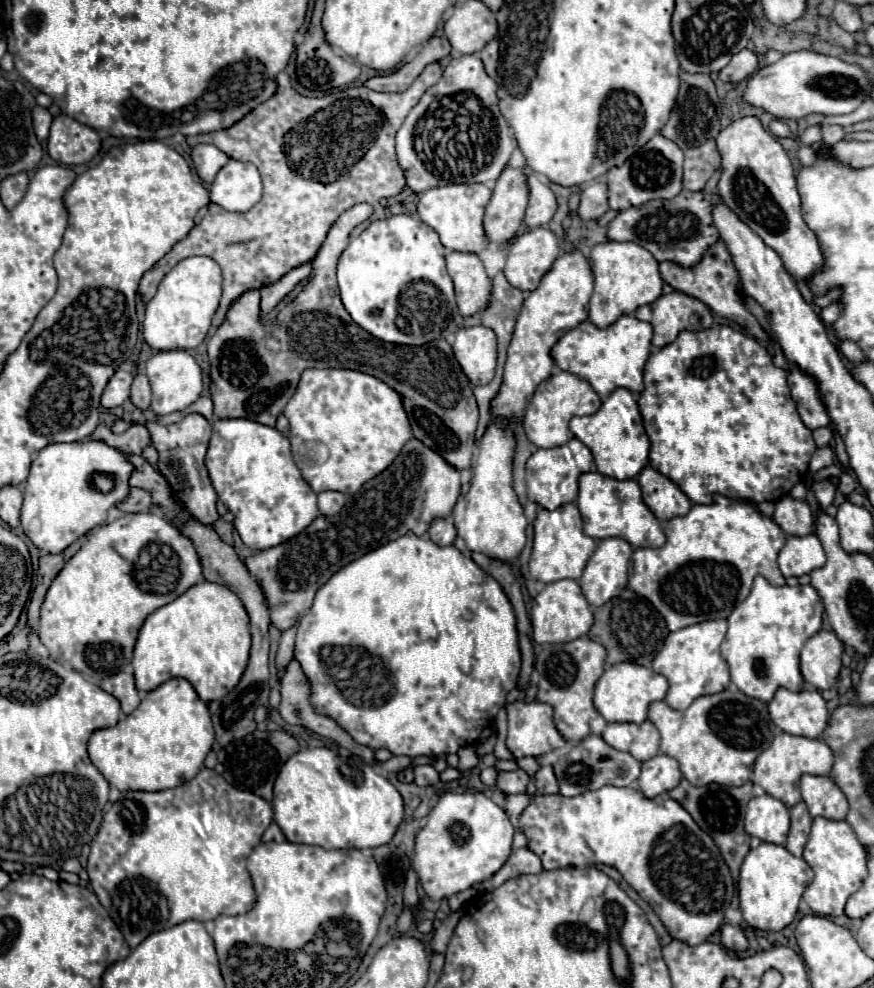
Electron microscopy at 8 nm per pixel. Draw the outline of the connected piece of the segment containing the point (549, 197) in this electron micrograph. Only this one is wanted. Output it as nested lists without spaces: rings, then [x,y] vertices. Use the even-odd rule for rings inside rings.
[[[533,173],[527,175],[527,185],[529,185],[529,205],[523,223],[535,229],[551,221],[553,213],[557,211],[557,201],[551,189],[545,183],[541,183]]]

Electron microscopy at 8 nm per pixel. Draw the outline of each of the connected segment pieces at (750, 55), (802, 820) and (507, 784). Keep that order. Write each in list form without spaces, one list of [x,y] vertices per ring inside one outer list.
[[[743,49],[737,55],[733,55],[733,59],[719,71],[719,79],[729,83],[745,81],[757,69],[757,63],[757,55],[749,49]]]
[[[801,801],[797,803],[795,807],[789,809],[791,813],[791,829],[789,829],[789,837],[787,837],[787,843],[785,847],[795,855],[795,857],[801,857],[803,853],[803,847],[807,843],[807,837],[809,837],[809,831],[811,831],[811,815],[807,811],[807,805]]]
[[[523,769],[515,771],[501,771],[497,777],[497,789],[503,793],[525,793],[525,787],[529,783],[529,775]]]

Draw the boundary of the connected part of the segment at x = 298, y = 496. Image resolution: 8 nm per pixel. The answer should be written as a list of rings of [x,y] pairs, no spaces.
[[[217,419],[211,423],[213,433],[209,439],[209,449],[205,455],[205,465],[217,497],[235,515],[235,529],[243,543],[255,551],[275,547],[297,533],[301,533],[317,515],[317,495],[301,479],[301,473],[291,457],[289,439],[283,437],[275,427],[265,427],[263,423],[253,423],[251,419]]]

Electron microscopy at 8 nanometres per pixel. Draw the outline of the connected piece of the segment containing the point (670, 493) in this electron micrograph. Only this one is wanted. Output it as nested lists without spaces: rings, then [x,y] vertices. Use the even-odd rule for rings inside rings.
[[[645,467],[639,473],[637,481],[641,485],[647,507],[655,513],[659,521],[685,515],[691,509],[691,501],[687,499],[687,495],[653,467]]]

